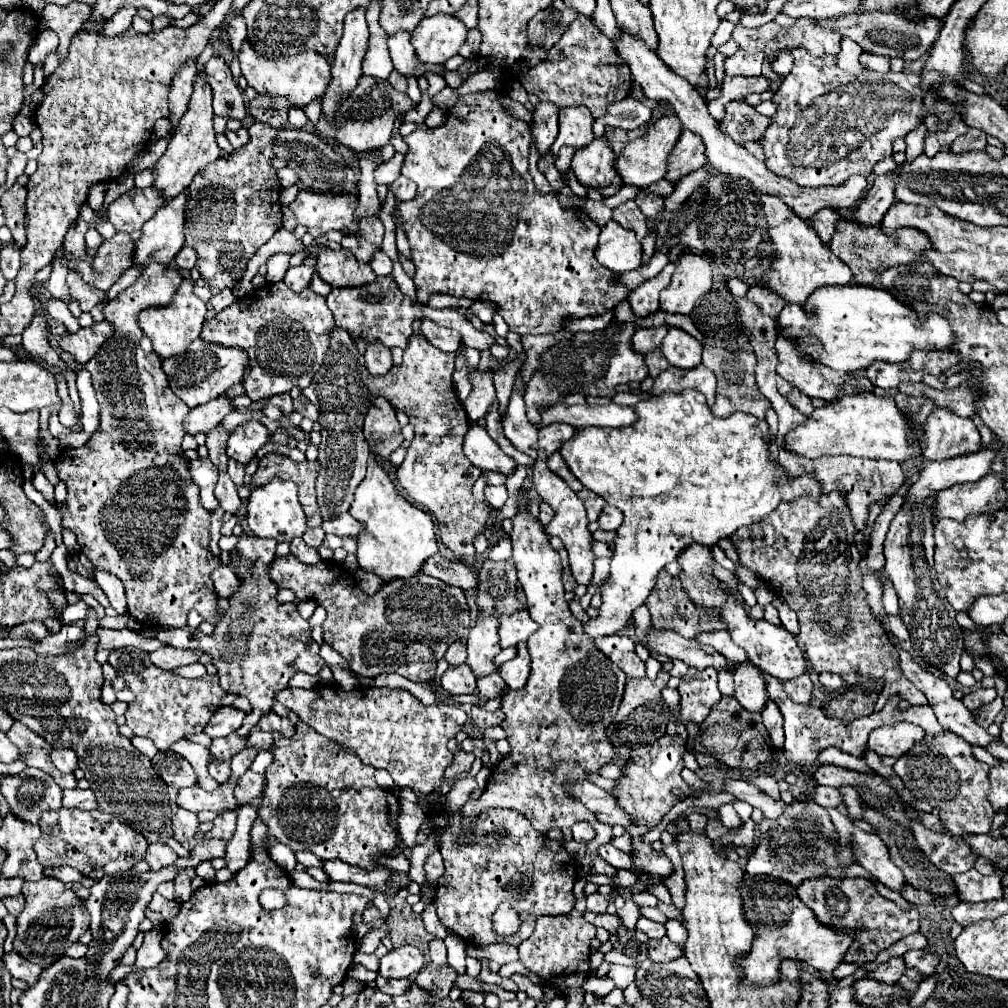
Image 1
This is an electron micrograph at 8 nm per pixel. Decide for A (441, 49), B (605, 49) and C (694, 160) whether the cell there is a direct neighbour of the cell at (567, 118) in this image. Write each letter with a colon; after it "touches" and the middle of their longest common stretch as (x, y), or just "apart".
A: apart
B: touches (580, 105)
C: apart

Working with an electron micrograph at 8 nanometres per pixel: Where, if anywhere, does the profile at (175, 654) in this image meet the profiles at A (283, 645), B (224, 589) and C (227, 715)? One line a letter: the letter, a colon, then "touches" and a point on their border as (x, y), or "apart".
A: touches (185, 648)
B: apart
C: apart

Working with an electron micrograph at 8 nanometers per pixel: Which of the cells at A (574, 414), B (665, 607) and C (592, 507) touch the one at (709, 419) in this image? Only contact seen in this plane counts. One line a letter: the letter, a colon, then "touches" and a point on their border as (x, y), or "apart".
A: touches (612, 426)
B: touches (653, 586)
C: touches (597, 494)

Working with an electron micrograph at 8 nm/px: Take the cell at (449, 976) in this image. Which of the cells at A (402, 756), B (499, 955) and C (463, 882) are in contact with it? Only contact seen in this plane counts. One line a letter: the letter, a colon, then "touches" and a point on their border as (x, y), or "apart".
A: apart
B: apart
C: apart

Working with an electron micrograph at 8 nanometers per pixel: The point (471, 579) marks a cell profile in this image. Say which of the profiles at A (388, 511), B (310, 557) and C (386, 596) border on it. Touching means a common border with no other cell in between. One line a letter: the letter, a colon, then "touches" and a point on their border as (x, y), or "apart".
A: touches (427, 560)
B: apart
C: touches (443, 581)

